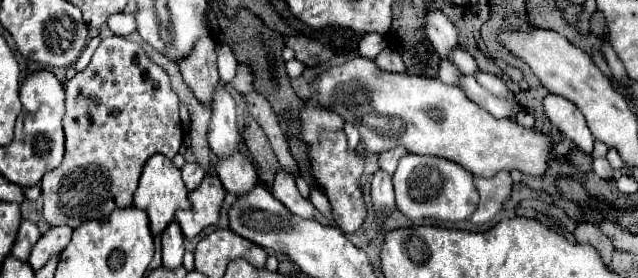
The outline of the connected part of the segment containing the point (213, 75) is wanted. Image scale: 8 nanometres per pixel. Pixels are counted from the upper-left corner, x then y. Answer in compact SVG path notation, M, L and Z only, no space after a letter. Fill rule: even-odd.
M203 37L195 43L195 49L179 63L179 69L185 77L185 83L191 87L195 97L213 107L215 89L219 83L217 73L217 55L215 55L215 41L211 37Z

